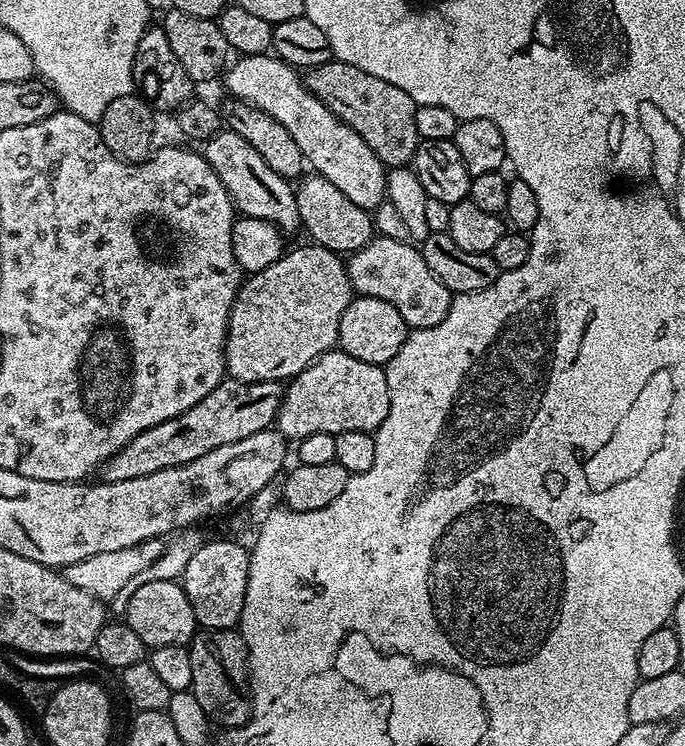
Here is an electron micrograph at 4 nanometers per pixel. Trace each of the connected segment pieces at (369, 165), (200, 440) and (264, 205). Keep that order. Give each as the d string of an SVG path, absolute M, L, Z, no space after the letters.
M275 54L240 56L237 61L237 64L229 63L222 76L233 101L250 104L282 122L294 142L298 142L298 150L302 150L311 171L338 186L355 205L375 210L379 204L385 203L388 190L386 165L370 146L366 146L366 142L362 142L362 138L358 138L358 134L354 134L354 130L350 130L350 126L346 126L346 122L335 116L305 86L297 69Z
M225 378L206 394L206 398L202 398L202 402L198 402L198 406L190 406L190 410L158 426L150 426L150 430L142 430L138 438L126 442L118 454L100 465L99 479L118 482L126 478L142 478L142 474L154 474L154 470L194 462L202 458L202 454L210 454L210 450L230 442L242 442L242 438L250 438L250 434L267 432L275 425L284 390L285 385L279 380L243 384L241 380Z
M231 130L215 132L212 137L203 141L202 155L214 174L218 174L222 186L226 186L240 216L270 222L284 234L301 227L293 185L283 180L274 170L270 170L266 158L262 158L262 154L258 154L258 150L254 150L254 146L246 142L246 138Z

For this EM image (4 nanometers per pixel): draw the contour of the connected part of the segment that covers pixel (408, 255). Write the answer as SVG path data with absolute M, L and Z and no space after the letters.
M377 235L364 248L351 253L346 263L353 293L390 302L409 329L438 326L446 318L454 294L434 278L415 243Z

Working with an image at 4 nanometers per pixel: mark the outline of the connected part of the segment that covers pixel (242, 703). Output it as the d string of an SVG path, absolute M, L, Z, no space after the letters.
M206 628L197 631L192 637L191 644L187 645L190 654L190 667L194 678L191 691L194 698L198 698L198 706L202 706L205 716L213 725L221 724L224 730L229 728L241 728L250 718L252 713L252 701L248 687L248 648L244 645L244 639L239 631L230 628Z

